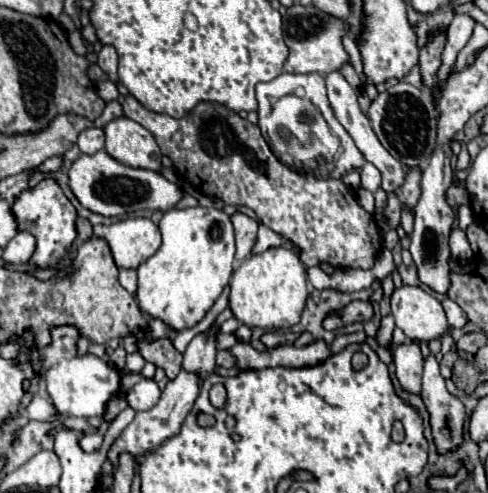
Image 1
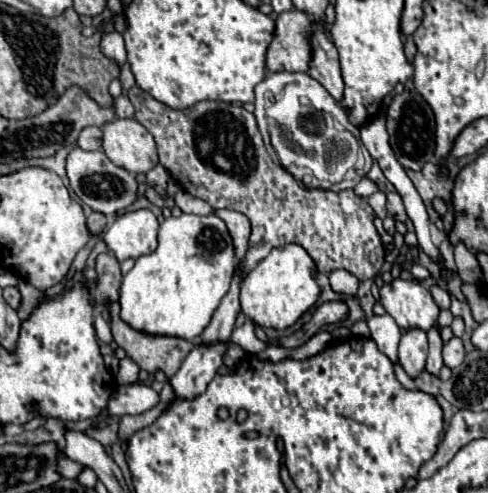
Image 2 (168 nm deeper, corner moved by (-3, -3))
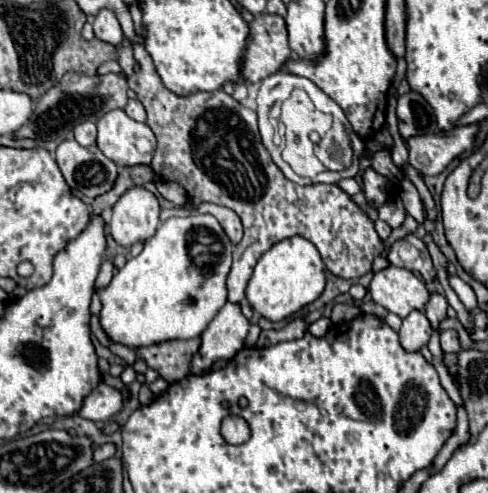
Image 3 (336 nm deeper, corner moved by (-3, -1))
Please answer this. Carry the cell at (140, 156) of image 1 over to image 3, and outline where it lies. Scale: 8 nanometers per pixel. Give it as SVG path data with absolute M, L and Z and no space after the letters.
M115 109L97 121L97 147L119 167L151 165L155 135L147 123L133 121L123 109Z

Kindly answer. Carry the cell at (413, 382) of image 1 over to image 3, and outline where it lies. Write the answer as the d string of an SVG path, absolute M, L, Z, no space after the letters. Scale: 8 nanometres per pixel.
M411 311L399 329L399 341L405 351L421 351L429 343L431 337L431 325L421 311Z

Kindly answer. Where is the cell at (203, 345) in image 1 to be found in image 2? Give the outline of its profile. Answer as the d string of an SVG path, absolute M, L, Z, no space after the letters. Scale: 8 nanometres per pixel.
M137 85L129 89L129 99L135 105L135 119L155 137L159 163L171 173L171 177L187 193L207 201L213 209L233 209L247 215L251 221L249 249L245 257L237 261L231 289L221 299L209 327L193 343L229 341L241 309L241 279L255 269L273 247L287 243L303 245L321 275L345 269L363 281L379 273L385 255L391 253L393 245L385 245L377 233L373 225L375 211L369 203L357 197L351 189L339 193L307 189L279 163L273 163L265 151L253 113L245 111L241 105L225 101L201 101L189 109L171 109Z

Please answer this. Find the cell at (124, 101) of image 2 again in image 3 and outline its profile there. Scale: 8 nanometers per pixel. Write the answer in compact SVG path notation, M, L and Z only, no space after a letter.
M129 99L127 107L125 107L123 111L125 111L131 119L135 119L135 121L145 121L145 109L143 109L143 105L141 105L139 99Z

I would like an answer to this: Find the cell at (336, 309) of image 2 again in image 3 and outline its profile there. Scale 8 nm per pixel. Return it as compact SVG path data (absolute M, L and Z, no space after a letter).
M297 317L293 319L291 323L287 323L287 327L283 329L273 329L273 331L267 331L267 339L271 343L279 343L279 341L293 341L293 339L299 339L307 333L309 329L309 323L305 321L305 317Z

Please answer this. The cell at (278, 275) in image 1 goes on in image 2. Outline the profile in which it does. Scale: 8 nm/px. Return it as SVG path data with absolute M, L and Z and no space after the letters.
M295 243L275 247L241 285L241 311L261 327L283 331L291 327L311 305L315 305L321 287L317 285L317 267L311 255Z

